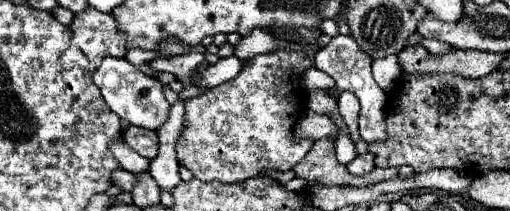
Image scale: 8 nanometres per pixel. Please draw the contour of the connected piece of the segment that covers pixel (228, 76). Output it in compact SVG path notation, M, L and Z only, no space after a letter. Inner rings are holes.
M235 56L221 58L217 64L209 66L203 74L193 72L193 76L191 76L191 84L193 84L193 86L213 88L213 86L219 86L219 84L223 84L223 82L233 80L243 68L245 68L245 62L239 60L239 58L235 58Z

